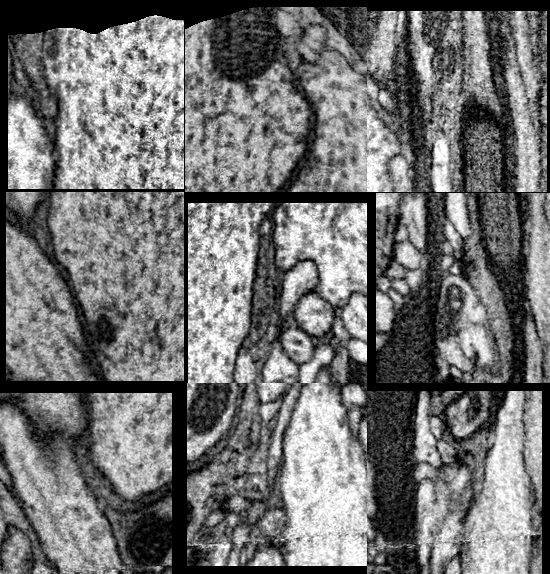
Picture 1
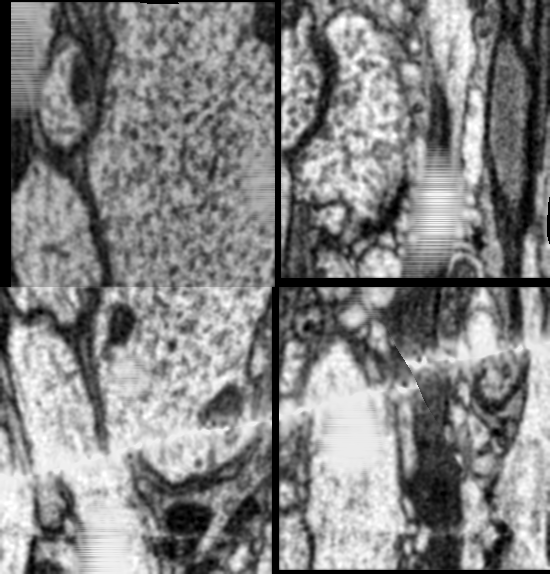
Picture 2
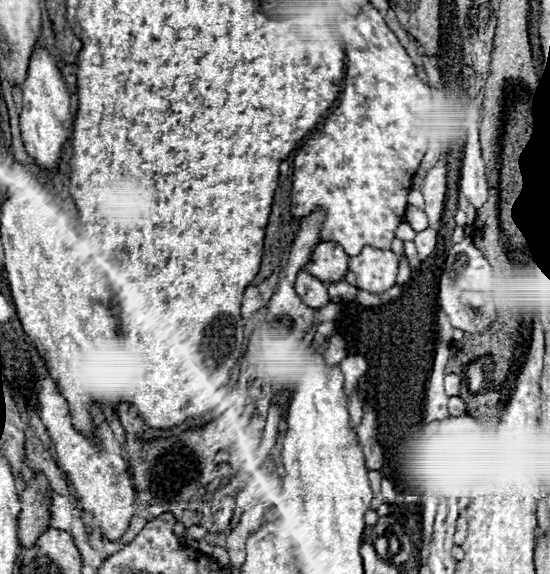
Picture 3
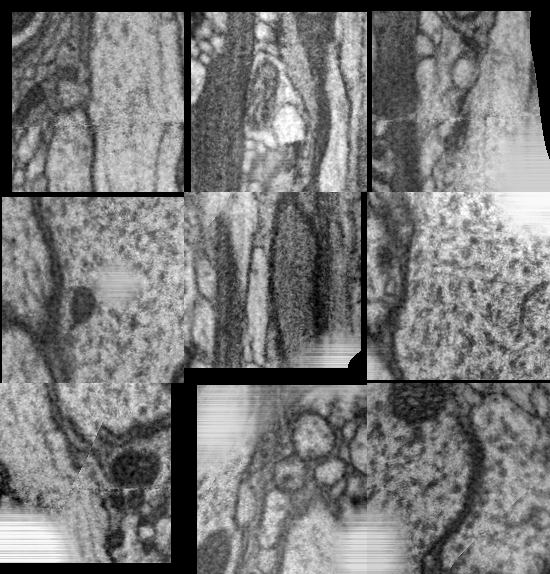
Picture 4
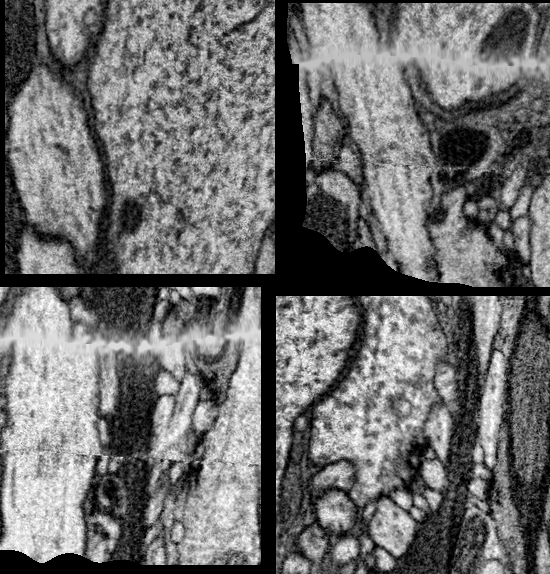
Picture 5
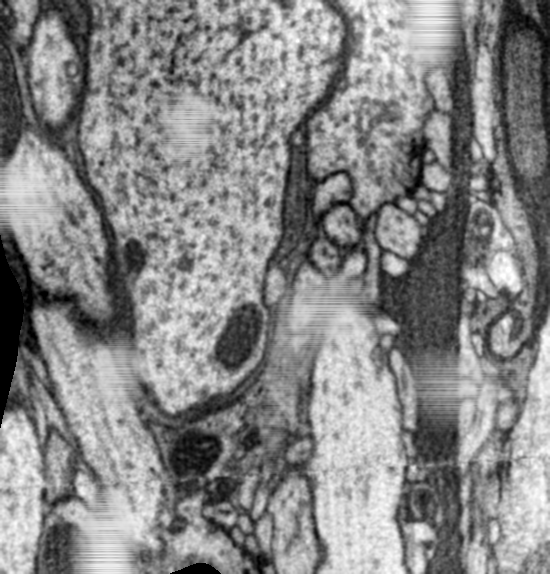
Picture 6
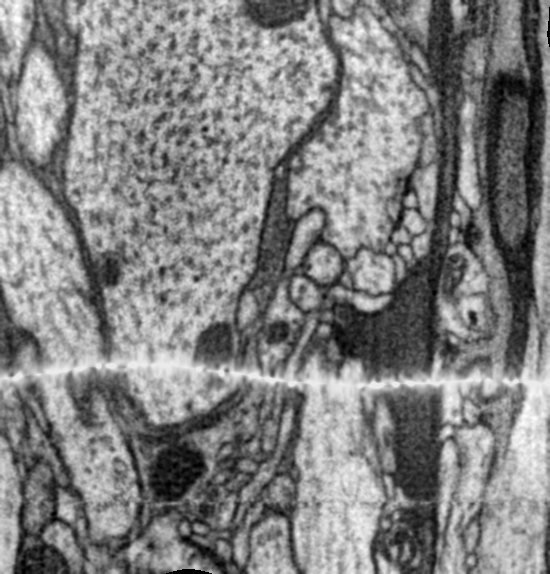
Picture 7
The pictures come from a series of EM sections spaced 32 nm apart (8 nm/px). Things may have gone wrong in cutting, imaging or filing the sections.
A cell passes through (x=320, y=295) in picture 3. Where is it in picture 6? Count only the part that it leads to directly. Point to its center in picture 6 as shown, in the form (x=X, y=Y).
(x=325, y=255)

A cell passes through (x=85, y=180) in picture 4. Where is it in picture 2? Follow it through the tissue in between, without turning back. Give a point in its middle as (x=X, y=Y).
(x=287, y=564)

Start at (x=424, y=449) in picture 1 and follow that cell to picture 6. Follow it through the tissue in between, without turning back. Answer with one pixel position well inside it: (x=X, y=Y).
(x=469, y=366)

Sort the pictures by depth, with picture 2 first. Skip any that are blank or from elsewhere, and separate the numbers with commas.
2, 4, 5, 6, 1, 7, 3

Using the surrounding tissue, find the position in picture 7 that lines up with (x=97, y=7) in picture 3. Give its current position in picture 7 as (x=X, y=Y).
(x=93, y=12)

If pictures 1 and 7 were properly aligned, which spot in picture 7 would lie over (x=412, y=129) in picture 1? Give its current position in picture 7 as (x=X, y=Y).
(x=442, y=85)

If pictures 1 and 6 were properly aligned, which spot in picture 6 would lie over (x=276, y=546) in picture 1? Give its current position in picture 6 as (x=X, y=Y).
(x=304, y=479)

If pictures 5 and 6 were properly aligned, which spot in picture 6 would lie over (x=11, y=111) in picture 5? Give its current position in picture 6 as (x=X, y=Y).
(x=3, y=170)

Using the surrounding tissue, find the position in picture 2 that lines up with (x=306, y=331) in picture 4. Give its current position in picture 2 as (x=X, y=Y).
(x=520, y=175)

